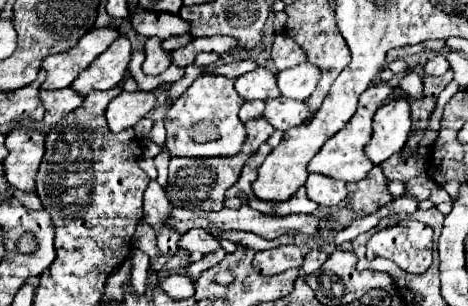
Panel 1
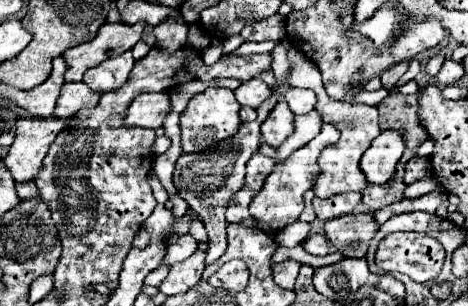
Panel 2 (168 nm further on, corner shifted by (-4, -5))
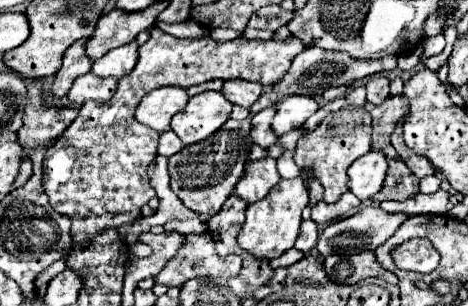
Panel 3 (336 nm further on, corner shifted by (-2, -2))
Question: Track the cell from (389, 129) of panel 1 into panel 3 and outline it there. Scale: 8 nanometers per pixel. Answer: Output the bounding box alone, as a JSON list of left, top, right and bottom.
[347,150,387,202]

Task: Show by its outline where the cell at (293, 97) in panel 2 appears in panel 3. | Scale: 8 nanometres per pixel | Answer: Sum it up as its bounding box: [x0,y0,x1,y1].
[271,96,319,136]

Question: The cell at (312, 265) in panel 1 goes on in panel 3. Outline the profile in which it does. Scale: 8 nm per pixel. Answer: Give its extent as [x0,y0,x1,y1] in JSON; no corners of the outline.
[295,220,319,252]

